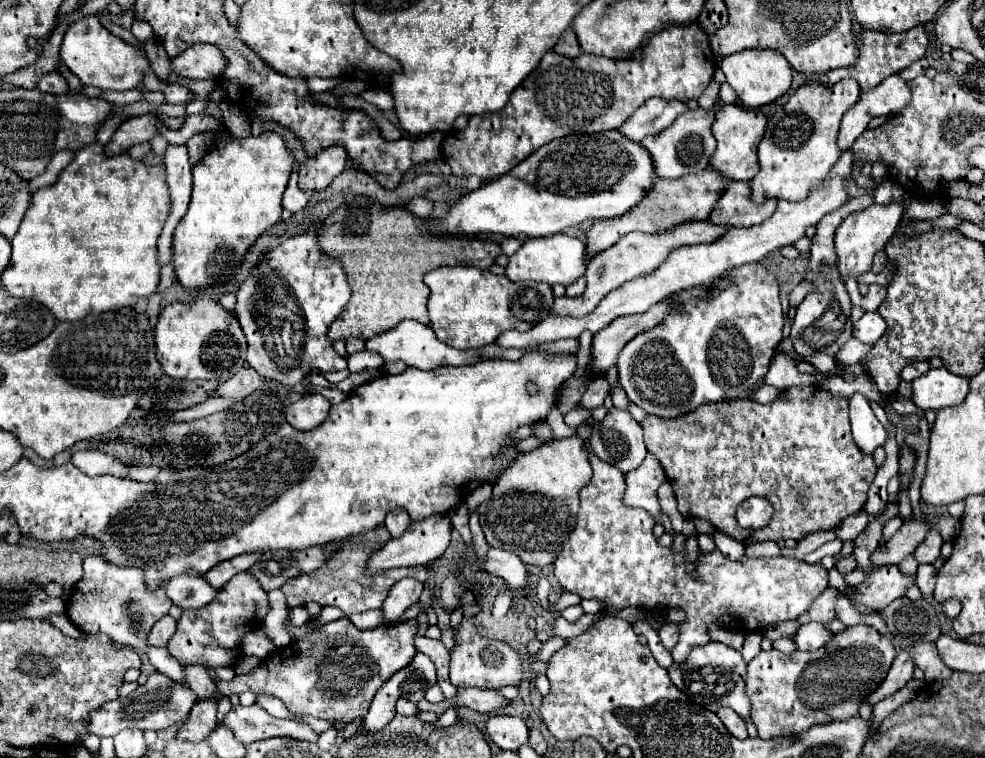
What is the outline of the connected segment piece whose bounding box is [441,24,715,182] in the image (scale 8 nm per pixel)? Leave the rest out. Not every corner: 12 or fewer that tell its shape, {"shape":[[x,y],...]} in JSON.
{"shape":[[699,24],[625,60],[551,50],[503,110],[441,148],[489,182],[555,138],[621,128],[653,96],[699,98]]}

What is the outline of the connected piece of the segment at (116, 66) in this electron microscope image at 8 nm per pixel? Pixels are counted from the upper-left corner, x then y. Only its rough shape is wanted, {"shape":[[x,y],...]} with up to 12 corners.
{"shape":[[97,16],[69,24],[59,54],[81,84],[133,90],[151,62]]}

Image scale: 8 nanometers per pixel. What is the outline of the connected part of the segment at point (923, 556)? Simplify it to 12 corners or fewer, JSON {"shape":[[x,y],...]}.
{"shape":[[937,530],[913,552],[919,564],[931,564],[939,558],[943,538]]}

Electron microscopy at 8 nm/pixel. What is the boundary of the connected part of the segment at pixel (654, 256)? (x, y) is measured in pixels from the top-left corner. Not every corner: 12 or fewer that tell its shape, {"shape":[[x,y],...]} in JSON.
{"shape":[[679,224],[631,232],[587,262],[581,296],[551,314],[585,316],[625,282],[653,272],[671,250],[707,244],[729,228]]}

